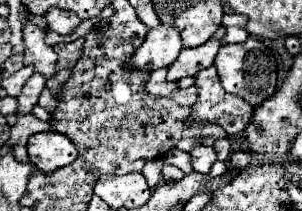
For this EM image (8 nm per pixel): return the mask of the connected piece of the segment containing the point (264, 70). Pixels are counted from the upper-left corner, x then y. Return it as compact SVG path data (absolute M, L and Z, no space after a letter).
M249 37L245 43L223 45L217 53L215 67L219 71L219 79L221 79L223 87L229 93L239 95L251 107L261 105L265 99L269 99L277 91L277 59L273 55L273 51L261 39Z

